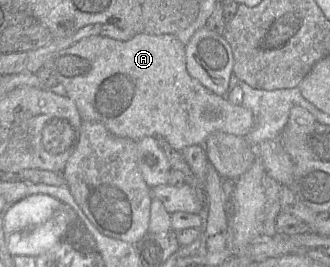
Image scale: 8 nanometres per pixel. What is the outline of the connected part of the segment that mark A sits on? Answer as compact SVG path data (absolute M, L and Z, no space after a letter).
M142 32L127 41L90 36L51 55L43 66L64 86L66 96L76 104L82 121L101 123L117 137L138 141L146 136L160 136L181 152L192 145L204 145L215 132L245 137L254 124L249 109L212 93L189 75L185 45L174 34L150 35Z

